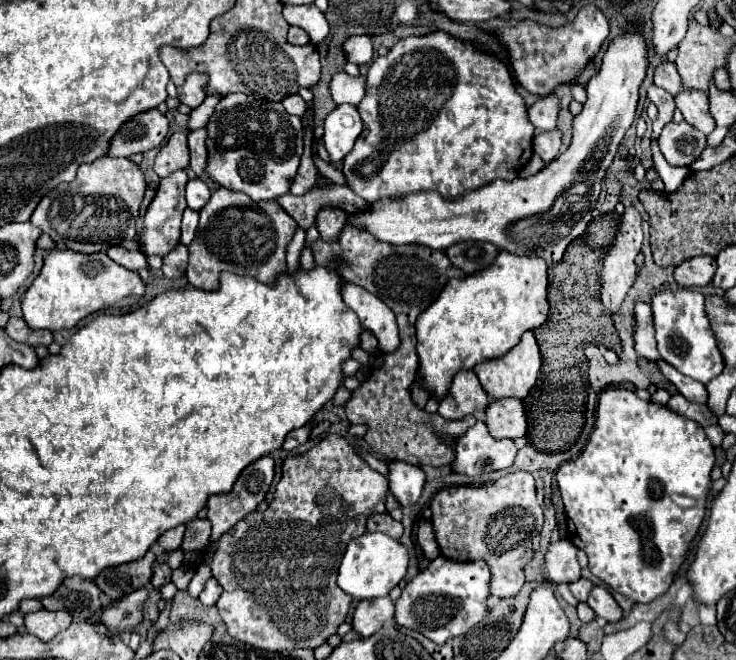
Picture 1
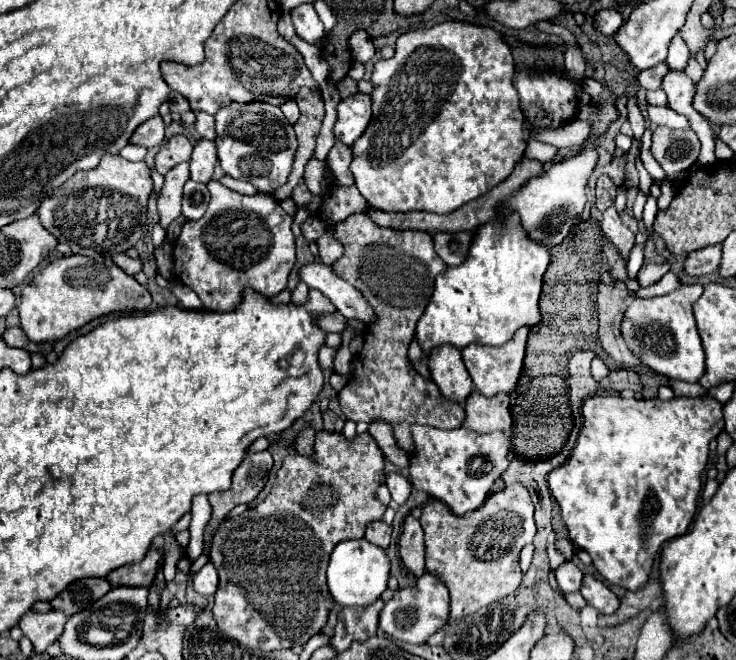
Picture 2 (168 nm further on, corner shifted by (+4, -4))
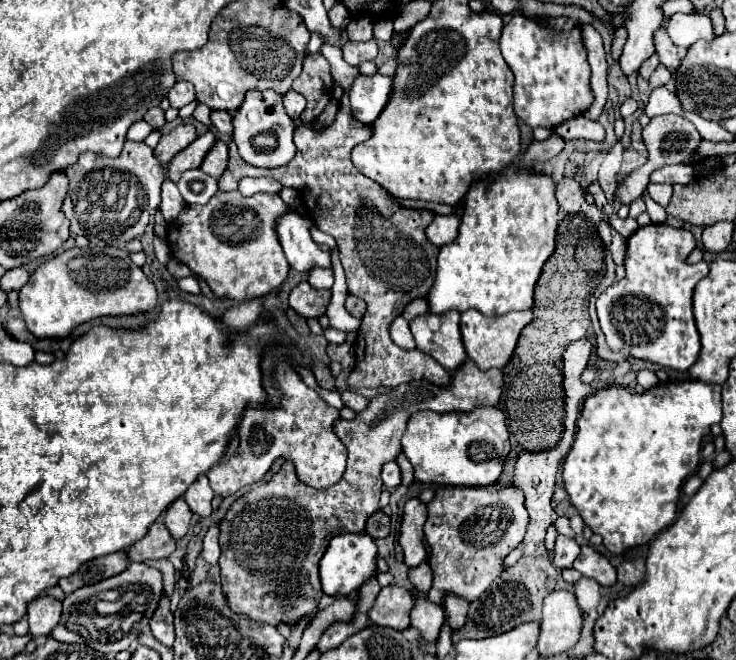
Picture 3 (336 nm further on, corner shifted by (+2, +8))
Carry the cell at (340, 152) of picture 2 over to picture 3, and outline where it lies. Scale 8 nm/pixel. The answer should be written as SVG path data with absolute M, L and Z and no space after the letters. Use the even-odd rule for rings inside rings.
M324 44L320 52L326 56L326 60L332 66L332 78L336 84L344 88L338 114L334 122L316 132L308 128L306 124L296 126L296 146L298 152L290 164L282 168L258 168L246 164L238 156L236 144L230 140L230 166L224 172L224 176L218 180L220 190L238 190L238 182L244 176L268 176L278 180L286 188L294 188L304 204L318 212L316 226L334 236L338 242L340 262L346 272L346 284L348 294L358 296L366 302L366 314L362 318L362 326L358 330L358 342L356 342L356 368L348 378L348 388L396 388L402 382L412 380L430 380L438 386L450 384L450 374L428 354L420 350L402 350L398 348L388 332L390 322L402 314L404 306L418 298L426 296L434 284L436 276L436 256L438 248L428 242L424 228L432 222L434 212L432 210L414 210L404 208L392 198L378 182L362 176L352 160L350 160L350 148L354 148L358 142L364 142L372 136L372 126L362 124L360 120L354 120L354 114L350 112L350 84L360 76L360 70L356 66L350 66L342 58L342 50L330 44Z

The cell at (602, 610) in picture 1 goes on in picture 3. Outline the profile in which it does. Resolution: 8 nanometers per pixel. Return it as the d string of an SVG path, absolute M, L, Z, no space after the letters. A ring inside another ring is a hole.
M590 544L582 546L578 560L574 560L574 568L584 576L594 578L602 586L612 586L616 582L616 568L610 564L610 560L604 554L600 554Z

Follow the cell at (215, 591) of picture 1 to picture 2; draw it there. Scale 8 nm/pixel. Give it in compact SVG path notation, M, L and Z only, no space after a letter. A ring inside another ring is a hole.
M208 562L196 576L194 576L194 590L202 596L214 596L216 588L218 588L218 574L216 568L212 566L212 562Z

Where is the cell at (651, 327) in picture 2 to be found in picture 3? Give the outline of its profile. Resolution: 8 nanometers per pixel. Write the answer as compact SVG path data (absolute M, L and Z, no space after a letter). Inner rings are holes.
M668 224L640 226L628 238L626 278L606 288L596 300L600 328L612 350L624 350L626 344L634 358L672 370L688 370L696 362L700 334L692 314L692 292L700 278L708 274L708 264L686 264L694 248L696 238L692 232Z

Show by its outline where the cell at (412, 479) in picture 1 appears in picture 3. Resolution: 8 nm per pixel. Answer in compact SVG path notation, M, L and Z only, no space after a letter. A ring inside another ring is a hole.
M388 462L382 466L382 472L380 472L380 478L384 482L386 488L396 488L400 484L400 468L396 462Z

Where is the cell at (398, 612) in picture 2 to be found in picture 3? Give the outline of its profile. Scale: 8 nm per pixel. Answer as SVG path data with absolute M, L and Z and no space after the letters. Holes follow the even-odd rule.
M390 584L380 590L380 594L374 600L374 606L368 612L368 618L376 626L388 626L394 630L404 630L410 626L410 610L414 606L414 600L410 598L410 592L402 586Z

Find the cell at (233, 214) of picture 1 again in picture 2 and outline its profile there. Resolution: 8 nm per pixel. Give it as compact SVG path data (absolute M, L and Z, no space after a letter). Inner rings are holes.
M210 180L210 206L200 220L190 220L182 226L182 234L176 238L174 246L174 274L176 278L194 290L206 310L228 312L240 302L242 290L246 286L254 288L264 296L276 296L286 288L288 274L296 262L296 244L292 234L292 216L288 216L278 200L270 194L240 194L220 182Z

